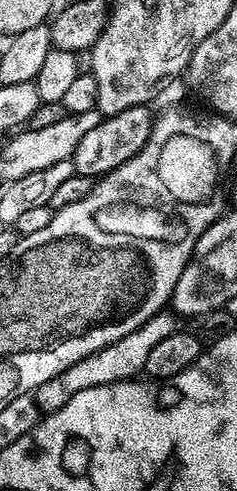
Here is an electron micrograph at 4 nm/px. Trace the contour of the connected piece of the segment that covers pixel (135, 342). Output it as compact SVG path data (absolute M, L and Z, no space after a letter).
M166 309L160 310L151 319L144 321L144 325L140 325L140 329L132 329L132 333L120 337L120 341L112 341L112 345L108 345L96 353L88 353L88 357L80 357L80 361L76 361L76 365L68 365L68 369L64 369L64 373L56 373L56 377L52 377L52 381L44 381L44 385L40 385L33 391L38 410L42 413L49 413L68 405L68 401L72 401L72 397L76 397L76 393L80 393L84 389L92 389L96 385L112 385L125 379L141 376L148 361L149 351L159 341L164 341L164 337L179 330L180 323L178 322L180 319L177 314Z

